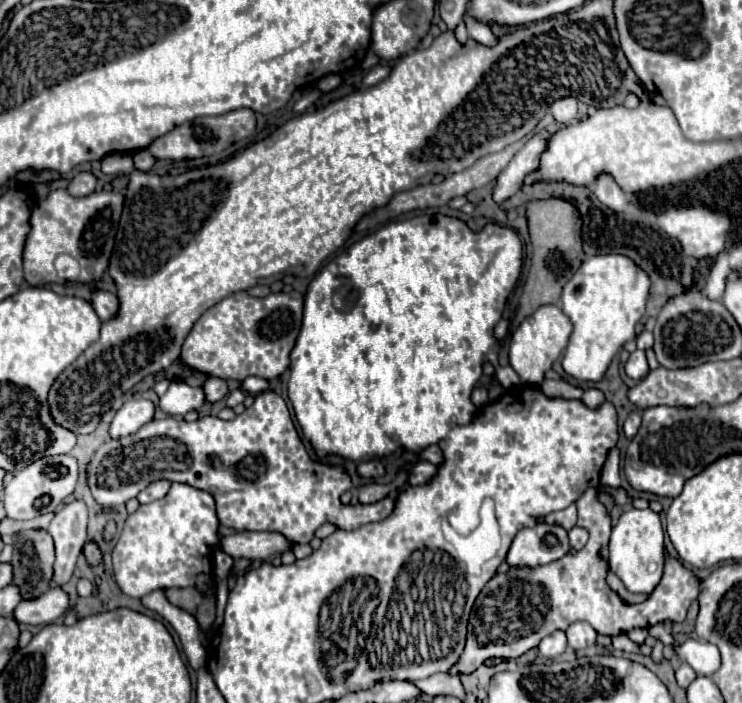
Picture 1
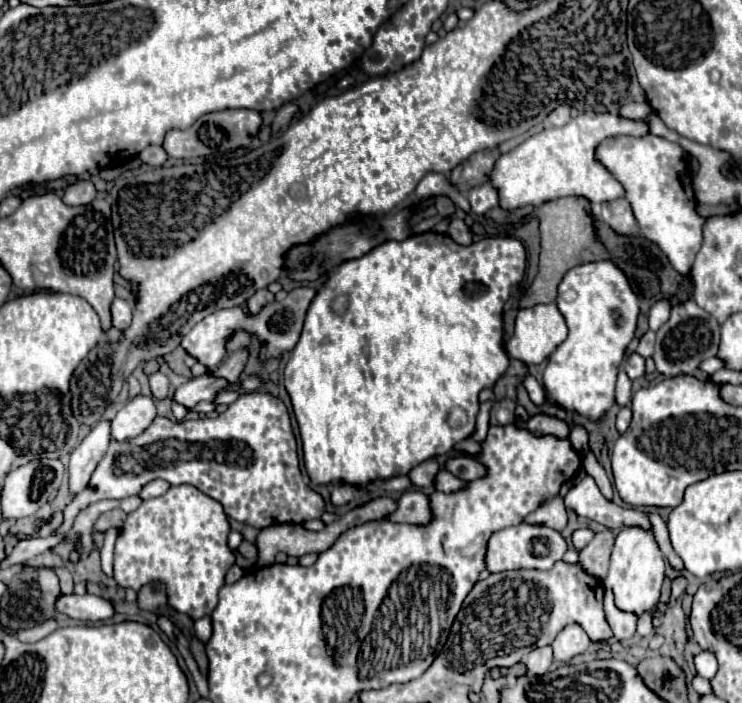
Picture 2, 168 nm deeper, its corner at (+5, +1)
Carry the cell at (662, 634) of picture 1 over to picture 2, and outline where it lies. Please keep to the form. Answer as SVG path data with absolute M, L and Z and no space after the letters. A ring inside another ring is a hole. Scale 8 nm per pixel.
M708 651L696 655L696 657L694 657L694 665L696 665L698 675L704 677L704 679L712 679L712 677L716 675L716 671L718 671L718 661L716 661L716 657L714 657L712 653L708 653Z

